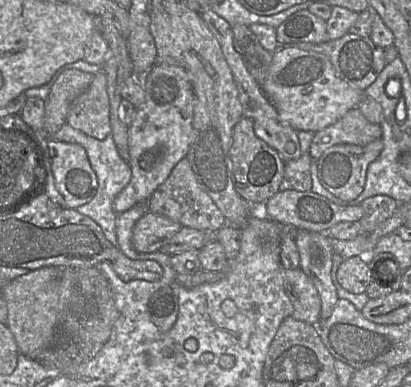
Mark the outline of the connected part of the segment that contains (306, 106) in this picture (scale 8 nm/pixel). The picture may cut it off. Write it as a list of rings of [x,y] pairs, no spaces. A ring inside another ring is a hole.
[[[280,46],[274,52],[271,66],[261,89],[275,106],[279,119],[283,123],[297,131],[315,133],[341,119],[347,111],[358,106],[365,95],[365,90],[353,88],[344,81],[325,55],[291,46]]]

